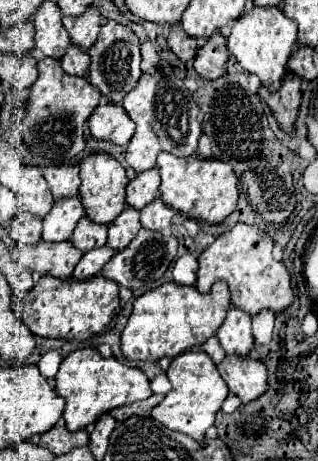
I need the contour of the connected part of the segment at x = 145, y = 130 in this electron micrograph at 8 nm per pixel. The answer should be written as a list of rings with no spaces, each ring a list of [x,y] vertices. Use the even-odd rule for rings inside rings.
[[[169,64],[157,66],[155,74],[143,72],[137,80],[137,86],[125,94],[121,102],[129,118],[137,124],[133,138],[127,144],[125,160],[135,172],[143,172],[155,166],[155,158],[161,150],[167,150],[177,156],[191,156],[197,150],[197,138],[201,134],[201,124],[197,120],[197,102],[183,82],[183,74]]]

